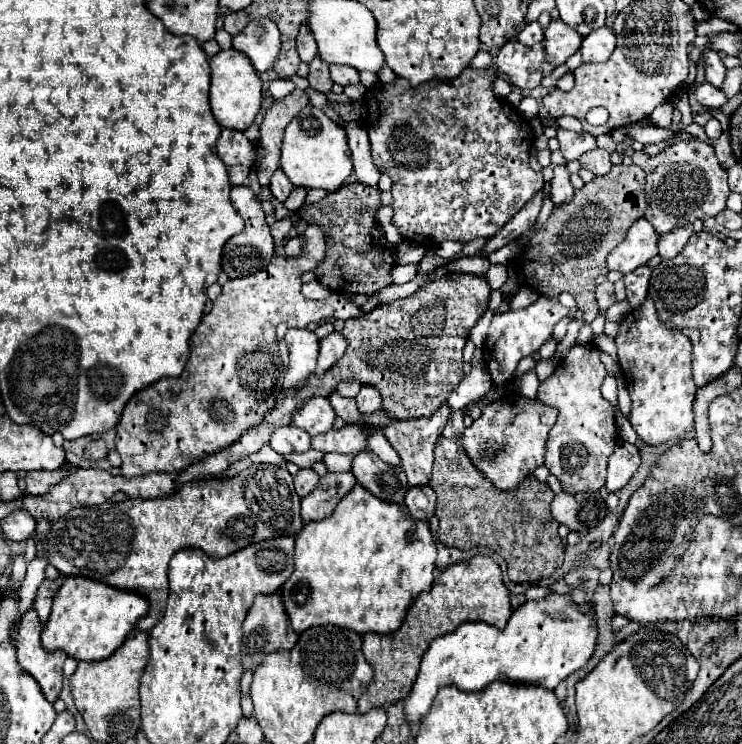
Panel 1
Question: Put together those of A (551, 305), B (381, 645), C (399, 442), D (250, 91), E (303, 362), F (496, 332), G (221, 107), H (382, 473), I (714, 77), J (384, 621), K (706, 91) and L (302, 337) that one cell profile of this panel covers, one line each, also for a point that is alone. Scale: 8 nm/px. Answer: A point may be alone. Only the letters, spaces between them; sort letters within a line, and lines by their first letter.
A F
B
C
D G
E L
H
I
J
K

